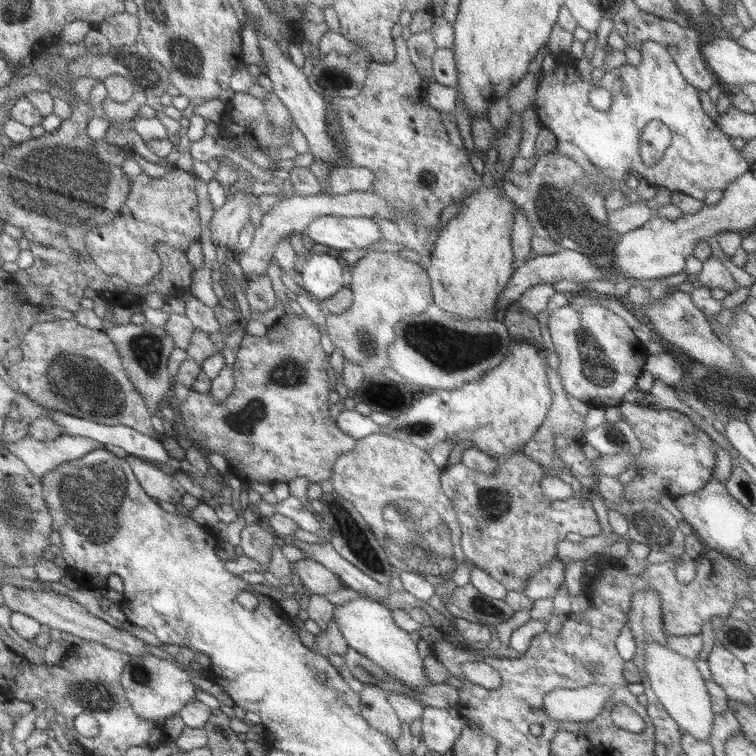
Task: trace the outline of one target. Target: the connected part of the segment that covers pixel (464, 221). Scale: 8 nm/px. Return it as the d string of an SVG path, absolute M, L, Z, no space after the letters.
M496 184L490 187L483 185L465 198L458 214L441 228L437 240L434 241L433 252L425 263L432 282L433 304L461 319L488 321L499 318L500 313L496 310L497 299L503 293L516 266L511 246L515 206L507 196L501 194Z

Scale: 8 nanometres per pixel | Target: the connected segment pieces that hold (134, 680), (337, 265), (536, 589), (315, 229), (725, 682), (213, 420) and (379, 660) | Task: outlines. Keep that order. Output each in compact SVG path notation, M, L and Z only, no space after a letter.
M142 656L141 659L133 658L125 669L123 685L134 709L146 720L156 722L172 719L181 715L190 705L196 701L199 686L195 683L194 673L186 672L182 666L178 666L172 660L164 660L158 656Z
M329 253L312 255L303 266L304 289L321 302L333 298L346 287L342 262Z
M556 558L540 567L526 579L522 594L530 600L538 598L554 598L556 592L565 583L565 568L562 559Z
M326 216L304 232L316 243L341 250L360 250L384 241L381 227L372 218Z
M715 642L707 661L712 673L711 680L724 690L729 700L755 704L755 697L747 688L745 665L738 658Z
M297 310L297 312L292 315L283 316L278 324L279 326L276 324L272 325L264 336L244 335L234 365L237 390L234 391L230 399L220 401L211 393L191 390L187 401L181 405L180 415L185 426L187 428L192 428L192 430L195 430L196 433L201 436L197 441L194 441L194 444L199 448L206 447L206 450L208 450L210 454L212 452L217 452L218 454L224 455L230 462L230 471L232 474L239 477L243 483L250 485L254 482L261 482L272 486L277 482L286 482L289 484L294 478L307 478L312 483L326 482L326 480L330 480L333 477L334 467L338 464L338 459L340 459L344 453L354 451L358 445L358 440L349 436L346 432L343 432L341 430L342 428L338 426L337 421L332 419L332 414L329 413L330 394L332 394L335 388L335 379L333 377L334 368L330 363L331 355L326 354L326 350L322 347L322 334L320 330L318 330L316 323L305 313L301 313Z
M358 597L338 605L335 620L351 648L358 650L389 674L400 679L410 693L418 697L423 689L431 684L426 677L416 642L410 642L408 632L396 624L392 608L387 608L379 600L370 597Z

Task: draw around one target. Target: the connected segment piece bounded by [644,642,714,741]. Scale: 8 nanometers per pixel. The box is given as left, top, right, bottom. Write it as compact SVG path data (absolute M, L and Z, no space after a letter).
M656 642L648 644L645 649L645 675L663 709L685 733L709 741L714 716L711 697L695 663L693 659L683 658Z

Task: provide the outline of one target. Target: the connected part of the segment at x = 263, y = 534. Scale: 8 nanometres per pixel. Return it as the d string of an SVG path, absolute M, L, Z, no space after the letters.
M256 522L251 526L245 526L241 532L240 545L243 547L245 555L257 560L266 570L270 570L272 549L276 549L276 545L282 545L282 543L282 538L264 530Z

